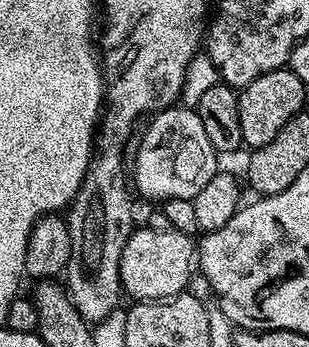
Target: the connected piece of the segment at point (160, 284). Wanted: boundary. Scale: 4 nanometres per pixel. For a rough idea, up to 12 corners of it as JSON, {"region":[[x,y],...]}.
{"region":[[134,227],[119,258],[130,301],[190,287],[195,244],[185,232]]}

